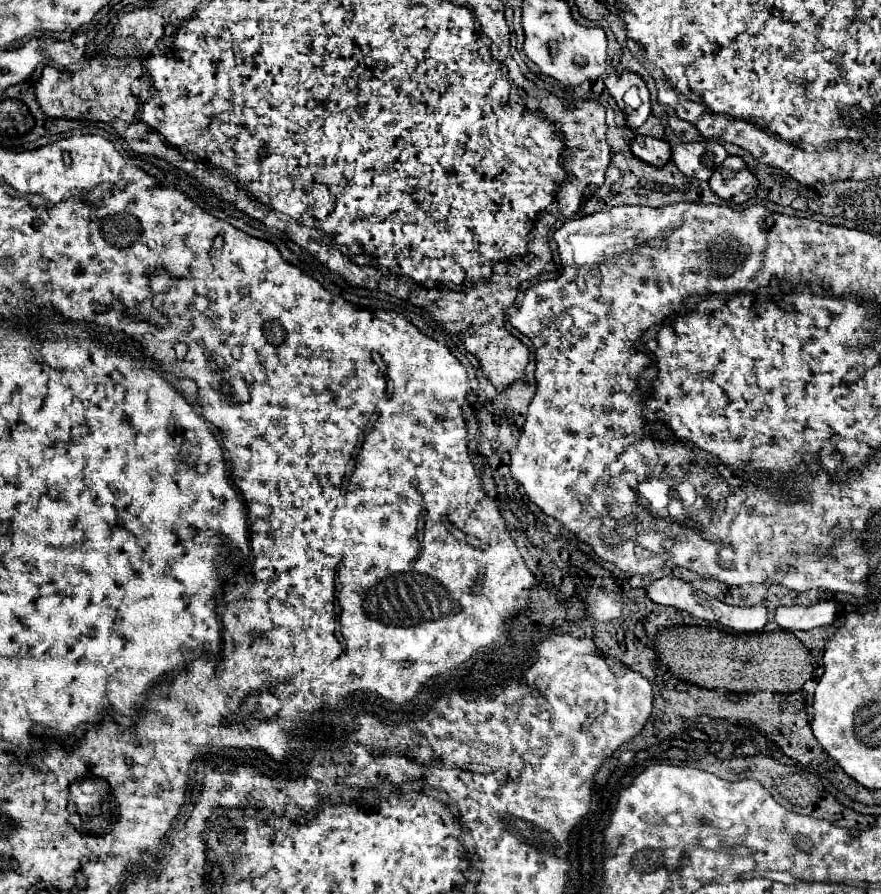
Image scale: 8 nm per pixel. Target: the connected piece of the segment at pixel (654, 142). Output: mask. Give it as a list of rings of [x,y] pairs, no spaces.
[[[635,136],[631,142],[631,152],[651,166],[665,166],[671,158],[671,146],[661,138],[649,136]]]

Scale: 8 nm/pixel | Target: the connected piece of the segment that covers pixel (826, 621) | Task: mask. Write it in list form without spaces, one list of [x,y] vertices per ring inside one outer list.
[[[817,602],[811,606],[777,608],[773,620],[779,628],[789,630],[789,632],[829,626],[835,620],[835,602]]]

